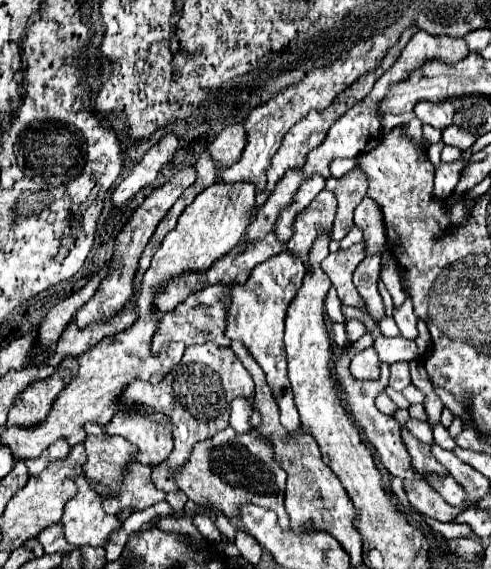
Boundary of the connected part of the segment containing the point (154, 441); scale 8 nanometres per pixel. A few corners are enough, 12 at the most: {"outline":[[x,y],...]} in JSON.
{"outline":[[146,405],[118,409],[104,427],[138,450],[143,465],[172,453],[172,425]]}

